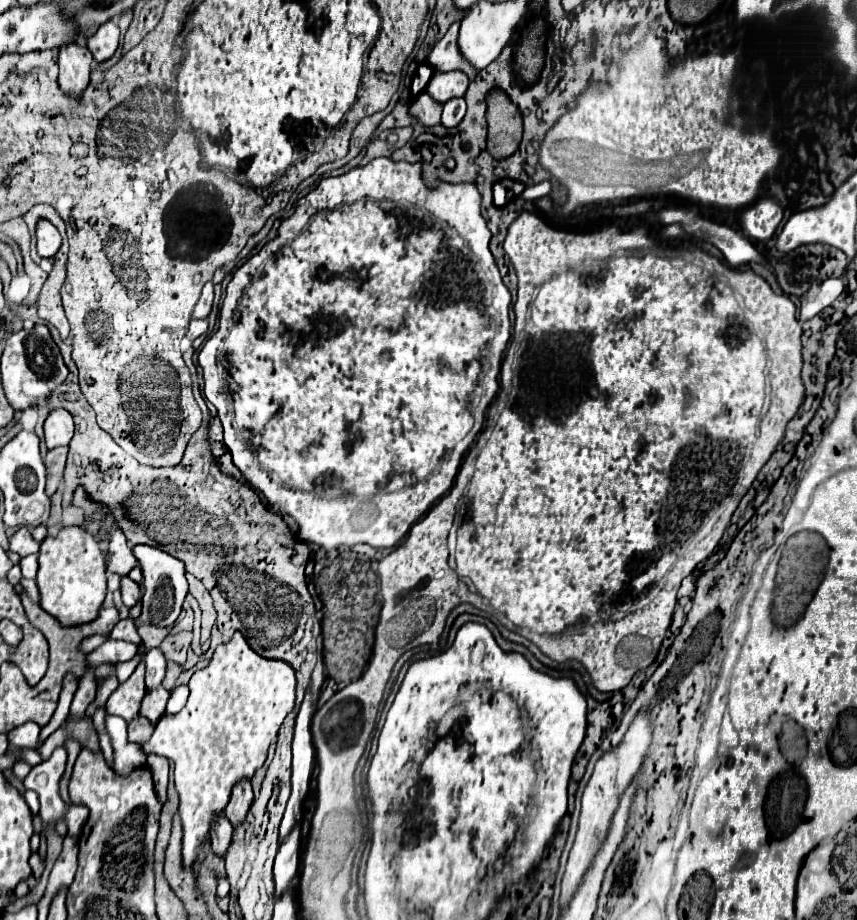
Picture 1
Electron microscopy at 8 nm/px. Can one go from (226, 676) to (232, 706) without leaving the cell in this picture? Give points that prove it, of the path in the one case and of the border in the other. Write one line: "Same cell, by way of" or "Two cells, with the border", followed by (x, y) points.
Same cell, by way of (244, 695)

